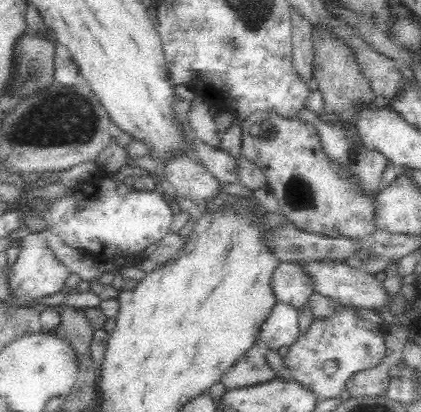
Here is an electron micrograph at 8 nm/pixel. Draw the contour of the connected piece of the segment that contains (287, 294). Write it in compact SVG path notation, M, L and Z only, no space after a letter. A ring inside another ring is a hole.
M282 262L280 265L274 276L276 297L300 308L316 292L317 279L302 264Z

